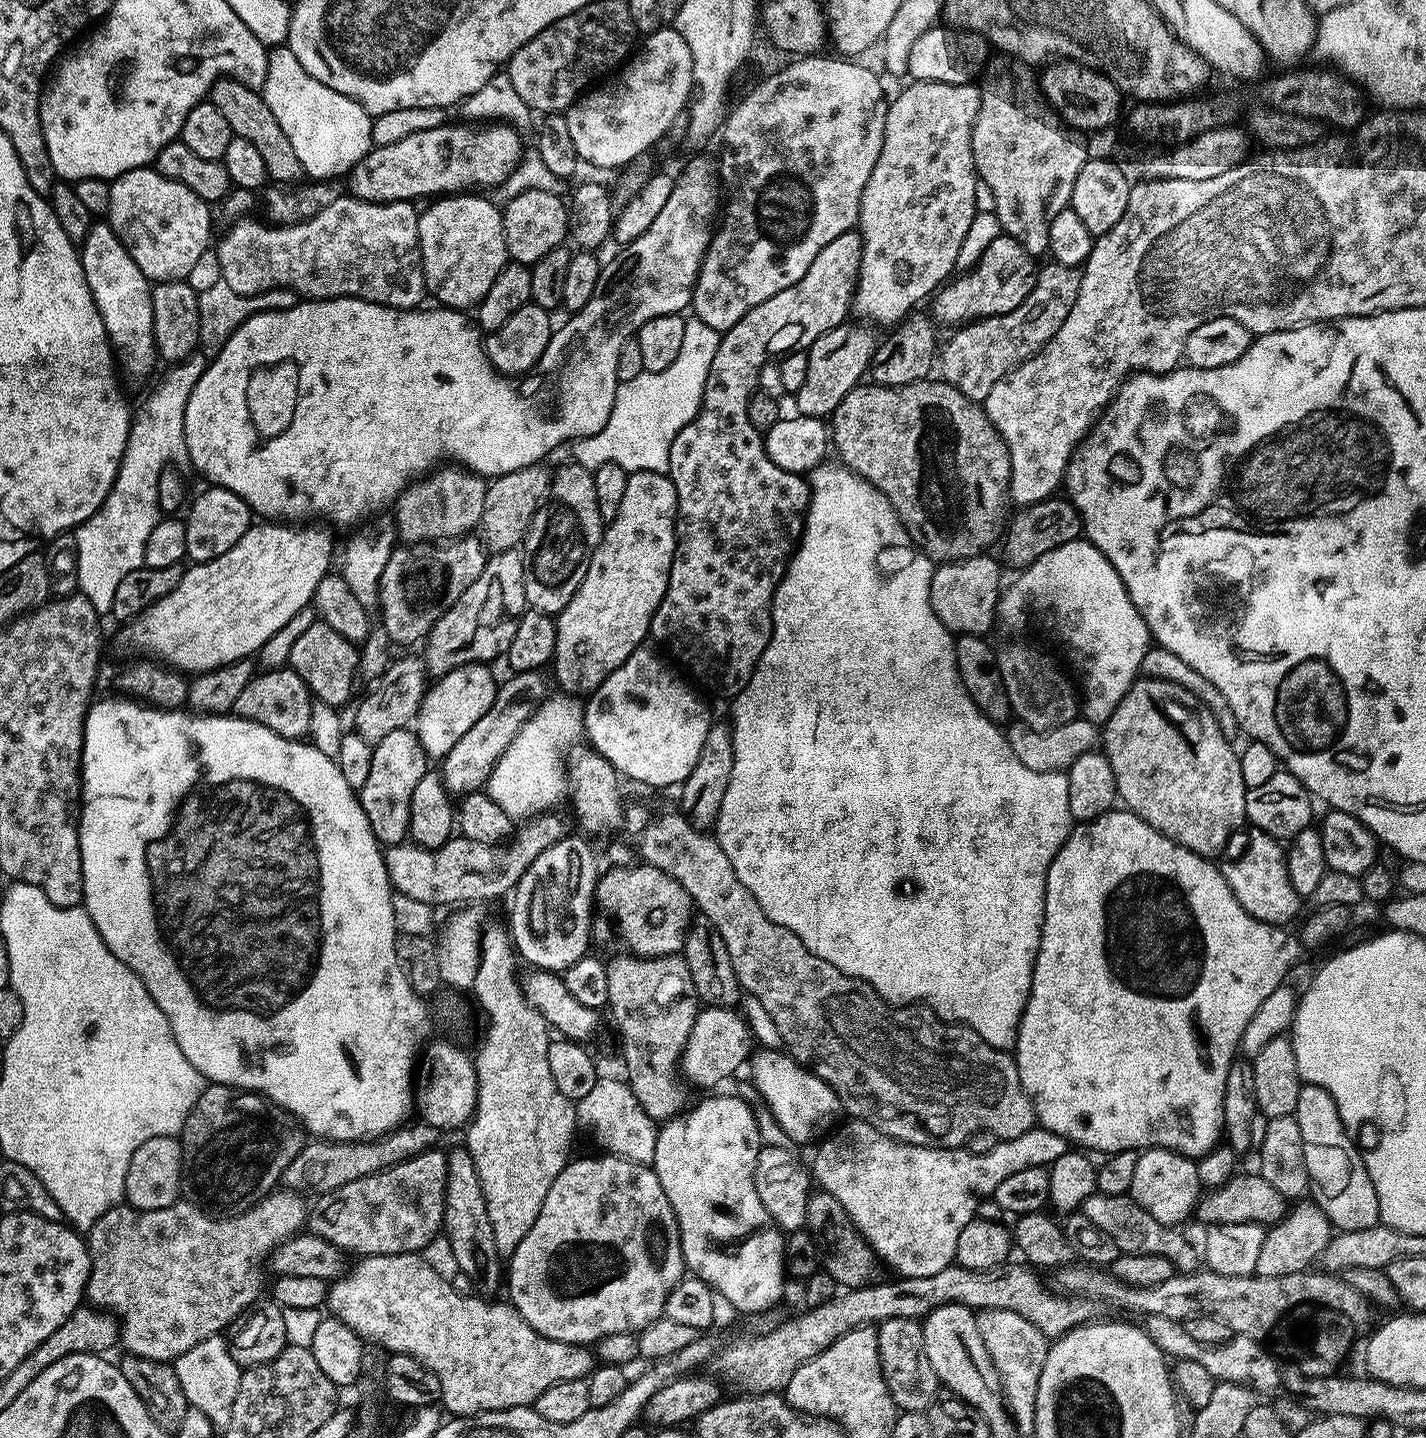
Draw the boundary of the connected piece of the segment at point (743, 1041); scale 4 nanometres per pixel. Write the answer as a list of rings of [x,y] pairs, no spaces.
[[[705,1007],[697,1011],[692,1021],[692,1032],[682,1053],[682,1068],[684,1076],[692,1084],[697,1084],[704,1090],[712,1090],[715,1084],[723,1082],[727,1076],[732,1076],[740,1067],[745,1067],[748,1052],[748,1034],[750,1027],[743,1015],[736,1008]]]

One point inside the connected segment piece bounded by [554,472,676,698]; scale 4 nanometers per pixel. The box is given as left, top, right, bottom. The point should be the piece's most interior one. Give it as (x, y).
(611, 614)

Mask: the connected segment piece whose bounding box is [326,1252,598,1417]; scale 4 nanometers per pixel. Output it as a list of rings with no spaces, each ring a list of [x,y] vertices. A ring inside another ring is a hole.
[[[407,1252],[406,1254],[378,1254],[377,1256],[361,1256],[355,1262],[356,1265],[349,1267],[347,1271],[331,1281],[330,1287],[327,1289],[326,1308],[329,1308],[331,1315],[335,1319],[346,1322],[346,1326],[350,1326],[350,1330],[354,1330],[360,1335],[361,1340],[376,1344],[381,1344],[385,1348],[385,1353],[395,1354],[401,1352],[410,1358],[414,1358],[422,1366],[426,1366],[426,1370],[430,1370],[438,1378],[440,1383],[440,1399],[445,1413],[451,1414],[453,1417],[458,1416],[477,1416],[479,1412],[497,1412],[498,1410],[506,1410],[507,1408],[526,1408],[535,1405],[538,1394],[542,1394],[542,1390],[546,1390],[546,1386],[554,1386],[554,1382],[568,1382],[570,1380],[583,1380],[587,1378],[598,1367],[595,1351],[591,1347],[582,1344],[563,1344],[557,1340],[546,1338],[542,1334],[538,1334],[538,1330],[534,1330],[534,1326],[530,1326],[522,1318],[522,1314],[517,1308],[513,1308],[511,1303],[491,1304],[488,1300],[479,1300],[479,1295],[473,1294],[463,1296],[458,1290],[451,1285],[448,1278],[440,1277],[426,1261],[423,1260],[420,1252]]]

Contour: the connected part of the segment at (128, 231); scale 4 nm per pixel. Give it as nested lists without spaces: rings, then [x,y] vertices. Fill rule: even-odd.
[[[145,166],[135,168],[113,179],[108,185],[110,200],[106,213],[106,223],[109,224],[126,250],[130,258],[138,264],[138,270],[150,282],[161,280],[187,280],[190,270],[209,249],[208,238],[212,224],[212,212],[209,201],[198,198],[190,186],[182,186],[182,182],[174,182],[166,178],[155,167]]]

